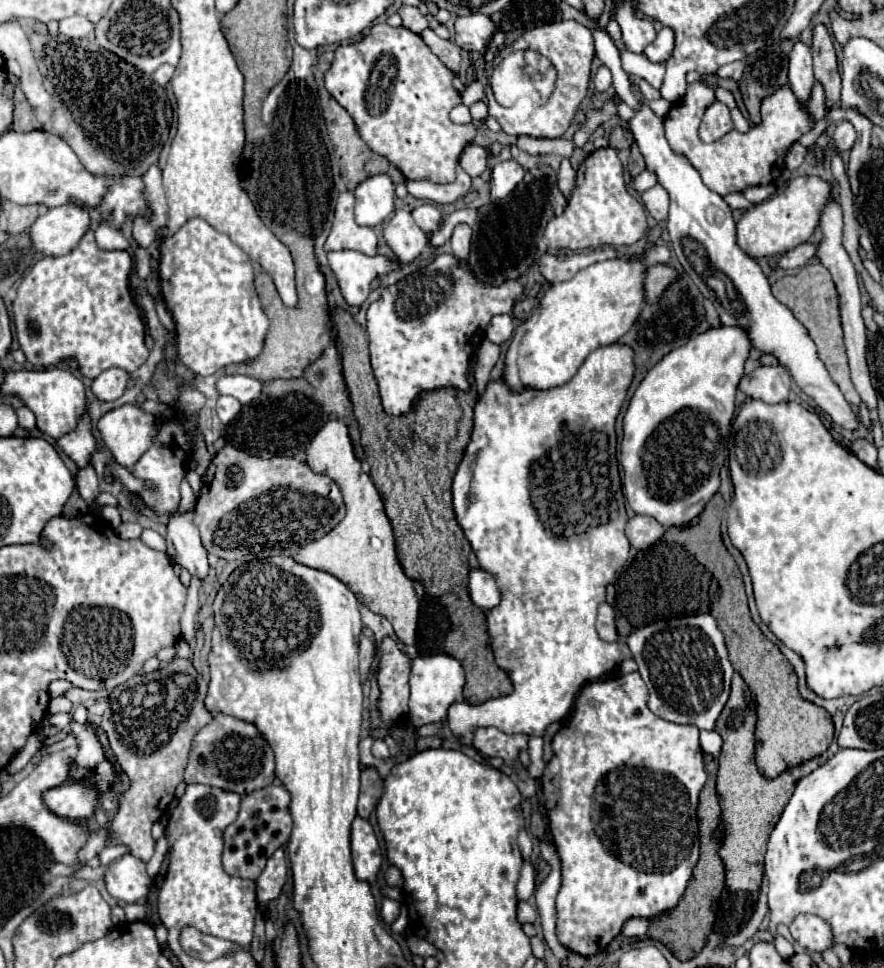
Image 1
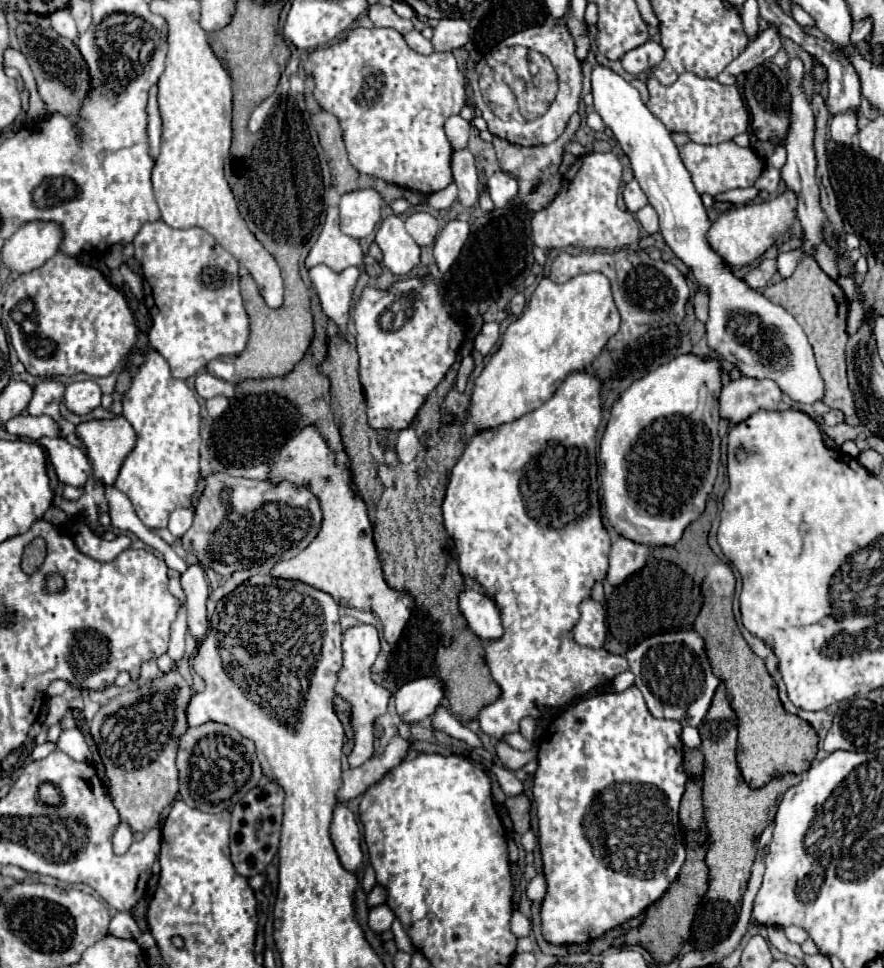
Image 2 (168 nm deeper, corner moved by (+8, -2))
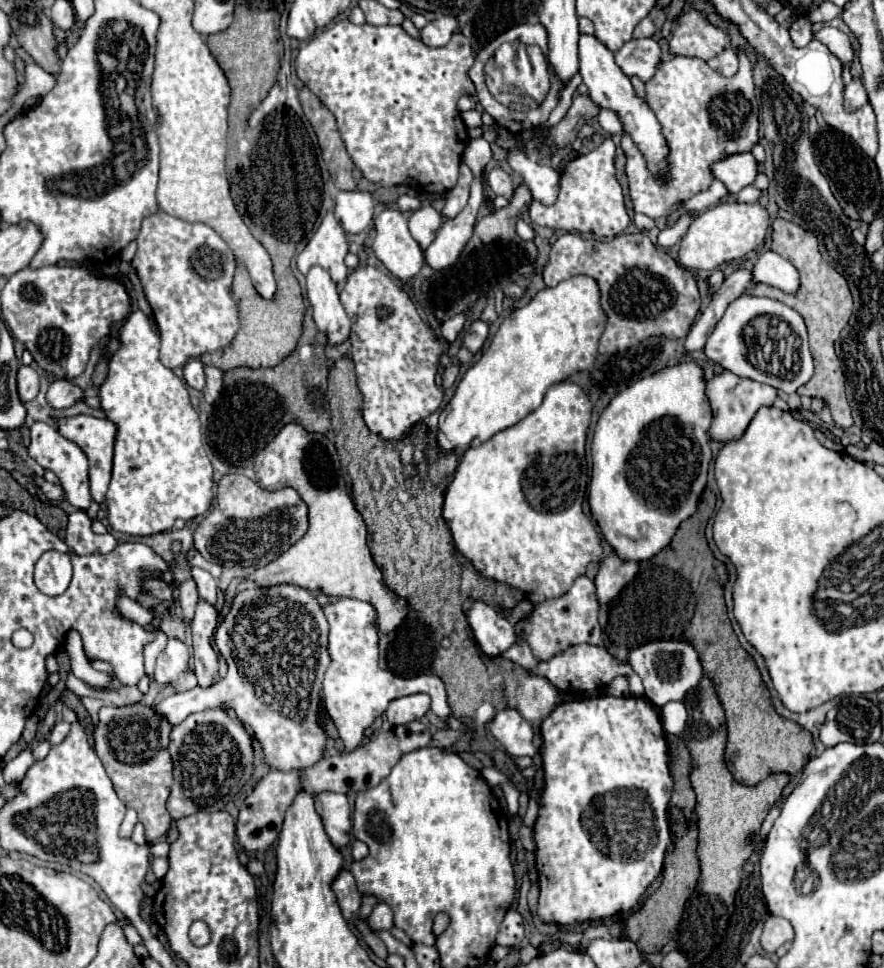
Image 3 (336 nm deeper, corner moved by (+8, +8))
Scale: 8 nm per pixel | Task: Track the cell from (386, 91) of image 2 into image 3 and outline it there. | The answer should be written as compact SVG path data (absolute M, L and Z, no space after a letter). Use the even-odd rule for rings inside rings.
M349 19L337 21L331 29L315 35L295 59L297 77L335 115L355 167L373 183L385 187L409 185L417 193L447 193L457 183L461 155L469 143L457 101L461 95L475 93L475 85L469 79L471 65L473 51L463 33L455 33L445 47L427 47L423 41L409 37L401 25L355 25Z

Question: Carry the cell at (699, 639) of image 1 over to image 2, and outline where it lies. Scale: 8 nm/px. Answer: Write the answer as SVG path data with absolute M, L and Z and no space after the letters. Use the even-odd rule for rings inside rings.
M695 631L663 633L645 639L627 651L629 669L635 675L635 687L643 693L649 711L659 719L675 719L681 725L697 727L711 705L719 679L713 675L703 649L703 639Z

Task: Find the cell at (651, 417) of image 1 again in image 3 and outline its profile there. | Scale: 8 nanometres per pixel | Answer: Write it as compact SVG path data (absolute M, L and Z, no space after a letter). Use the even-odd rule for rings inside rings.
M685 361L685 363L677 363L671 367L663 367L659 373L653 373L651 377L643 377L639 381L635 381L633 385L629 385L627 389L619 391L611 403L607 405L607 409L601 413L597 427L595 427L595 437L593 437L593 445L591 445L591 459L593 459L593 469L591 469L591 483L589 483L589 507L591 507L591 515L597 519L597 525L601 529L601 533L605 535L605 539L611 543L613 551L625 559L625 561L647 561L653 555L657 555L663 547L667 547L675 535L675 531L679 529L681 521L689 519L695 511L697 511L697 501L705 489L707 483L707 469L709 463L713 459L711 453L711 439L709 439L709 427L711 427L711 405L707 401L707 393L705 393L705 377L703 377L703 369L695 363L695 361Z

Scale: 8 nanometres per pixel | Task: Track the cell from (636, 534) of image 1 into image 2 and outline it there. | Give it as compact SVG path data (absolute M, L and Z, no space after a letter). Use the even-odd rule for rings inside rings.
M617 537L617 541L611 545L609 553L609 569L607 569L607 583L621 585L629 575L639 571L647 557L647 547L639 543L631 543L629 539Z

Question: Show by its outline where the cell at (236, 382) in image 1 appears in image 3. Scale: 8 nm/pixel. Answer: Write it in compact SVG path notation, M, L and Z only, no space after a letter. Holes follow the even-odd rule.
M199 359L189 361L185 365L185 369L183 369L183 377L185 377L185 381L187 381L189 387L201 391L203 385L205 385L205 367L203 367L203 363Z

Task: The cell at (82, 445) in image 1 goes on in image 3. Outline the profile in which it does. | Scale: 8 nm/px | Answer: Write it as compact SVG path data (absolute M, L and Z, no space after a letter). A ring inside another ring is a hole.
M33 423L31 427L31 443L27 447L27 453L43 467L43 469L49 469L53 471L59 479L61 479L61 485L65 489L65 495L67 495L67 501L79 509L85 509L89 507L91 503L91 493L89 493L89 479L87 479L87 455L83 453L83 449L79 449L79 445L75 445L73 441L67 441L55 427L51 427L49 423Z

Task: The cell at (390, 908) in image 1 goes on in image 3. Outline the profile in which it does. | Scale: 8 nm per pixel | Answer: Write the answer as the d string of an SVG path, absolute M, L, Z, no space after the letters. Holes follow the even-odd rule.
M377 903L369 915L369 927L371 929L391 929L393 927L393 913L387 903Z

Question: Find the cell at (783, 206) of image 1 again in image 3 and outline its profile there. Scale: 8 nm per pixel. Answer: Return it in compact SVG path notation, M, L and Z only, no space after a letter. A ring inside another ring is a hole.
M725 201L725 203L719 203L717 207L709 207L689 225L685 237L681 239L679 265L695 271L699 269L711 271L733 259L743 259L749 251L763 245L763 239L769 227L769 223L763 223L763 221L767 219L769 219L767 209L759 203Z

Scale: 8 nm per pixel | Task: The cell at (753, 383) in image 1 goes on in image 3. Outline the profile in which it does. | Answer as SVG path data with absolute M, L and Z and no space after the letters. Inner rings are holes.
M723 371L721 375L715 375L713 379L707 381L707 397L713 409L713 423L709 429L709 435L713 441L731 441L741 437L741 433L747 429L747 425L751 423L753 415L757 413L759 407L763 405L773 405L775 397L777 397L777 389L765 383L757 383L745 377L739 377L731 371Z

